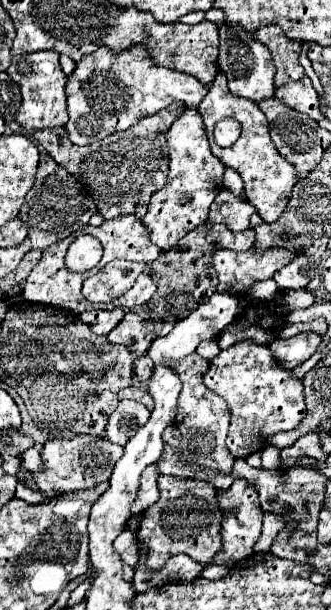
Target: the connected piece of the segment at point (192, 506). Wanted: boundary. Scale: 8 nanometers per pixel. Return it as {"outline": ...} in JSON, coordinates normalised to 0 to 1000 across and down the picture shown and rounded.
{"outline":[[[480,780],[486,816],[462,833],[432,839],[420,856],[414,889],[444,902],[438,928],[450,938],[480,938],[529,908],[565,908],[607,928],[625,928],[668,902],[668,833],[650,800],[607,787],[535,787],[523,780]]]}

